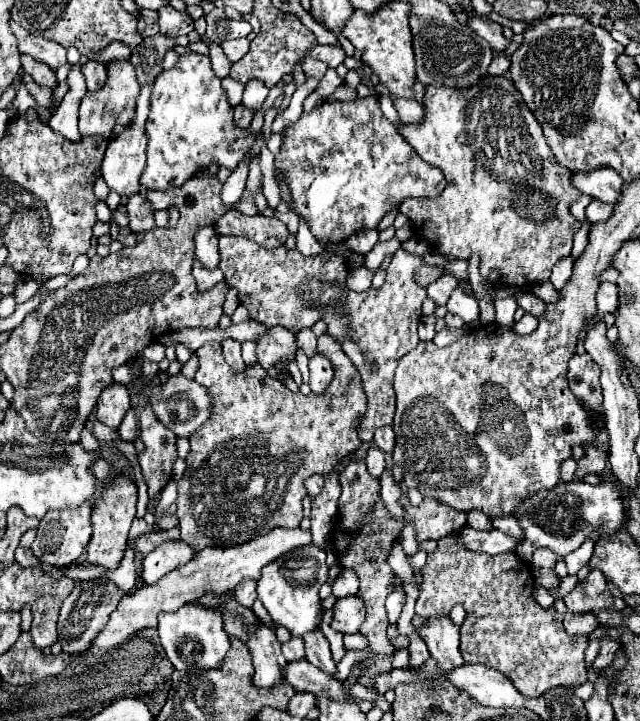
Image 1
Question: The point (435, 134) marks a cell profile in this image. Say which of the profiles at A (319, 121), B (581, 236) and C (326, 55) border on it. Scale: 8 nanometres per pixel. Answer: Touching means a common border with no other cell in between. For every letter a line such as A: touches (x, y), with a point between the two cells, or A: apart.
A: touches (424, 162)
B: touches (573, 238)
C: apart

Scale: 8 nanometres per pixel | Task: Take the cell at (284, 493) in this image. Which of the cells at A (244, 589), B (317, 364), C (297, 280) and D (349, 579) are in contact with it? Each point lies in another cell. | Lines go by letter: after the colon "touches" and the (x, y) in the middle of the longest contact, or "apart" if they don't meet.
A: apart
B: touches (333, 373)
C: touches (361, 391)
D: apart

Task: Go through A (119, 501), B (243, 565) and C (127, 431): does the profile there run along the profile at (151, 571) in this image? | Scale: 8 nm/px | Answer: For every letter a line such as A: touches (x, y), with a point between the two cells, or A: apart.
A: apart
B: touches (172, 570)
C: apart

